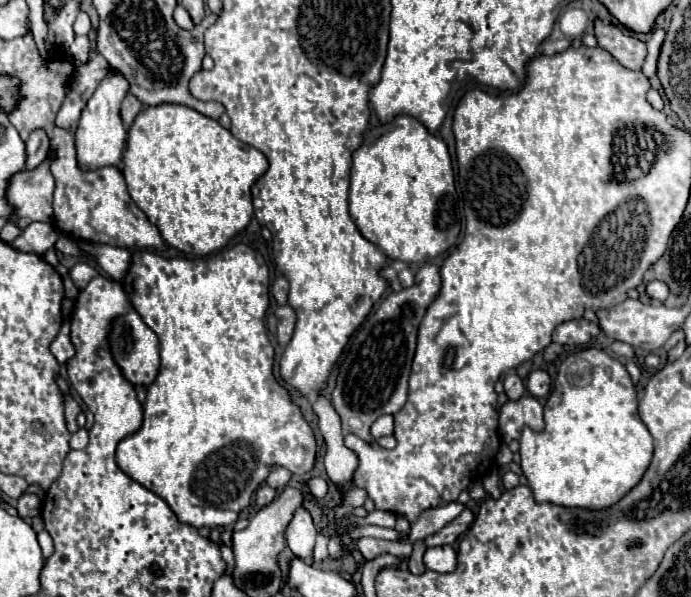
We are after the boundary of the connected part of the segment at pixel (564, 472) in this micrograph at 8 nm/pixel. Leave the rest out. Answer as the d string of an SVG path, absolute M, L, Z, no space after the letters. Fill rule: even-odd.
M597 348L579 350L563 360L553 392L545 404L545 430L523 432L519 444L521 470L529 480L535 502L549 502L565 508L611 508L641 482L653 458L653 436L639 418L637 392L625 366Z

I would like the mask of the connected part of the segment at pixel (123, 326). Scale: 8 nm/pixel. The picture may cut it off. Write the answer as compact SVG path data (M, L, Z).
M131 308L125 316L119 316L115 322L113 322L113 328L111 328L111 350L113 350L113 356L119 364L119 368L123 370L125 378L137 386L137 384L143 384L143 386L149 386L157 372L159 372L159 338L155 336L155 332L143 322L143 318Z

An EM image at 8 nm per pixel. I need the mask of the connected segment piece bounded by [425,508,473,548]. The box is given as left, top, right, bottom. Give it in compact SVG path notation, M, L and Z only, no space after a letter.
M467 508L463 510L463 514L459 518L455 518L453 522L449 522L445 528L441 528L439 532L431 534L429 538L425 538L425 544L431 546L445 546L445 544L455 544L471 526L473 522L473 512Z

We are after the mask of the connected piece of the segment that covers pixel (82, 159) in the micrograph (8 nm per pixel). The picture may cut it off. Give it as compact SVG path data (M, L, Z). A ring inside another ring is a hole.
M109 72L103 82L97 86L95 94L87 102L87 106L81 112L81 118L77 122L75 130L75 148L77 148L77 164L81 170L97 170L103 166L115 166L125 150L125 126L119 116L119 104L127 96L127 80L123 76Z

